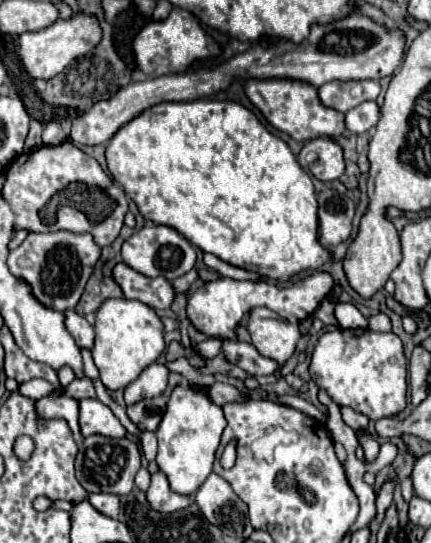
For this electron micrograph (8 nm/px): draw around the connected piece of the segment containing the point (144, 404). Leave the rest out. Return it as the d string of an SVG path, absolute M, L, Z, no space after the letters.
M160 395L160 397L152 397L152 399L142 399L134 405L130 405L126 411L128 411L128 417L140 427L140 429L146 429L146 431L156 431L162 415L164 415L164 407L166 407L166 397Z

